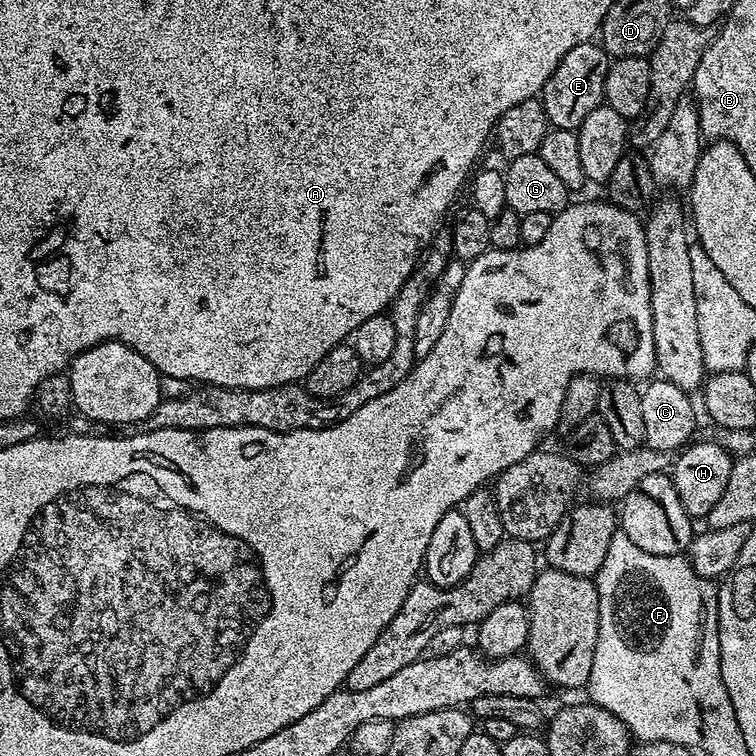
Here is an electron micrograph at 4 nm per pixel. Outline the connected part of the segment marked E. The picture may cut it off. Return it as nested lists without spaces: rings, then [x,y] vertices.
[[[596,42],[574,46],[574,50],[564,55],[562,62],[558,62],[554,74],[550,74],[542,93],[542,103],[552,128],[579,129],[586,114],[590,114],[590,110],[604,103],[604,87],[609,63],[608,53]]]

